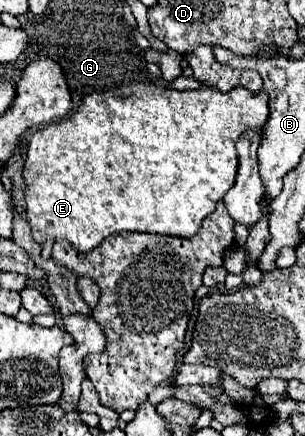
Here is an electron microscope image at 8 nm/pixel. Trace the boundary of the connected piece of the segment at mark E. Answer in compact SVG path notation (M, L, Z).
M129 85L129 87L117 87L117 89L108 89L103 93L93 93L83 99L83 105L63 123L53 123L41 131L37 131L29 145L27 145L27 159L25 159L25 169L23 177L27 183L25 189L25 207L27 207L27 221L33 229L33 239L37 243L45 243L47 237L53 239L65 239L71 243L73 249L85 253L95 249L103 239L109 235L117 235L123 231L137 231L137 233L159 233L159 235L173 235L173 237L193 237L201 221L215 211L217 203L225 197L225 193L233 187L235 177L237 177L237 167L239 167L239 155L235 149L237 139L247 131L257 131L265 125L265 119L269 119L269 95L265 91L249 91L245 87L235 87L229 93L221 93L215 89L195 89L195 91L177 91L161 85Z

